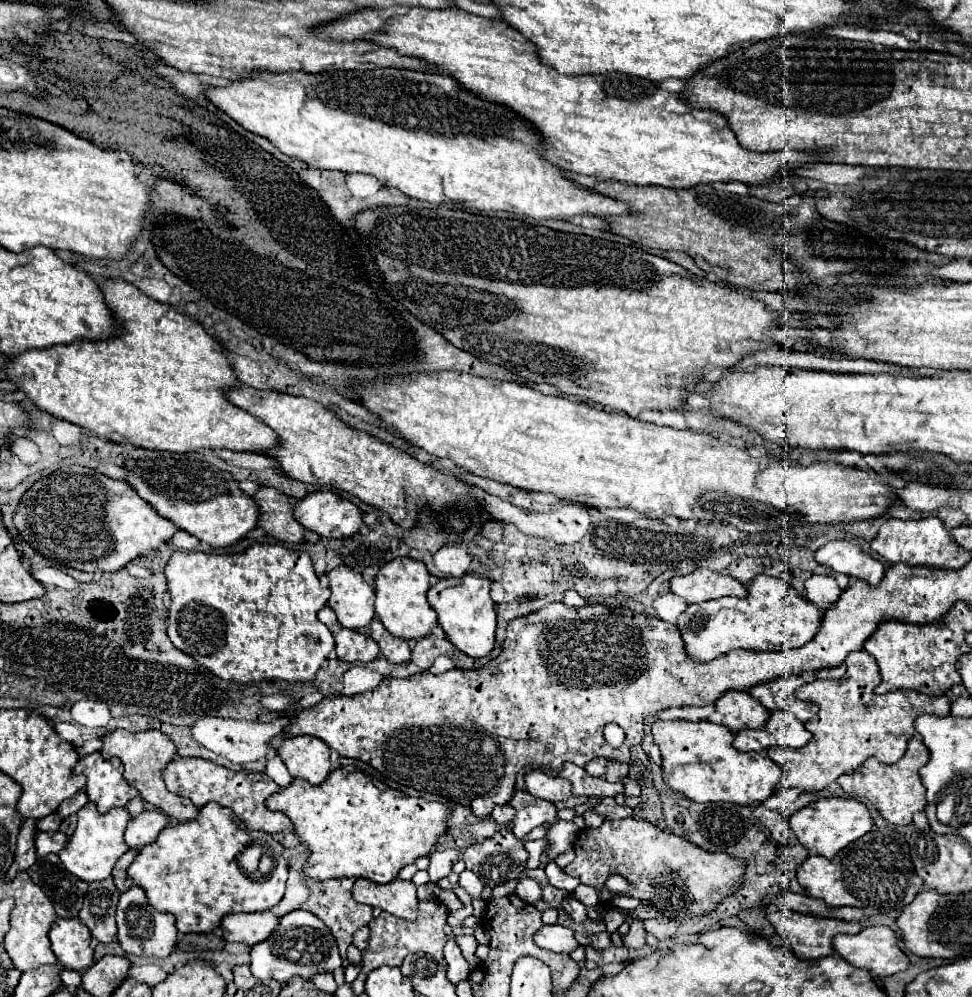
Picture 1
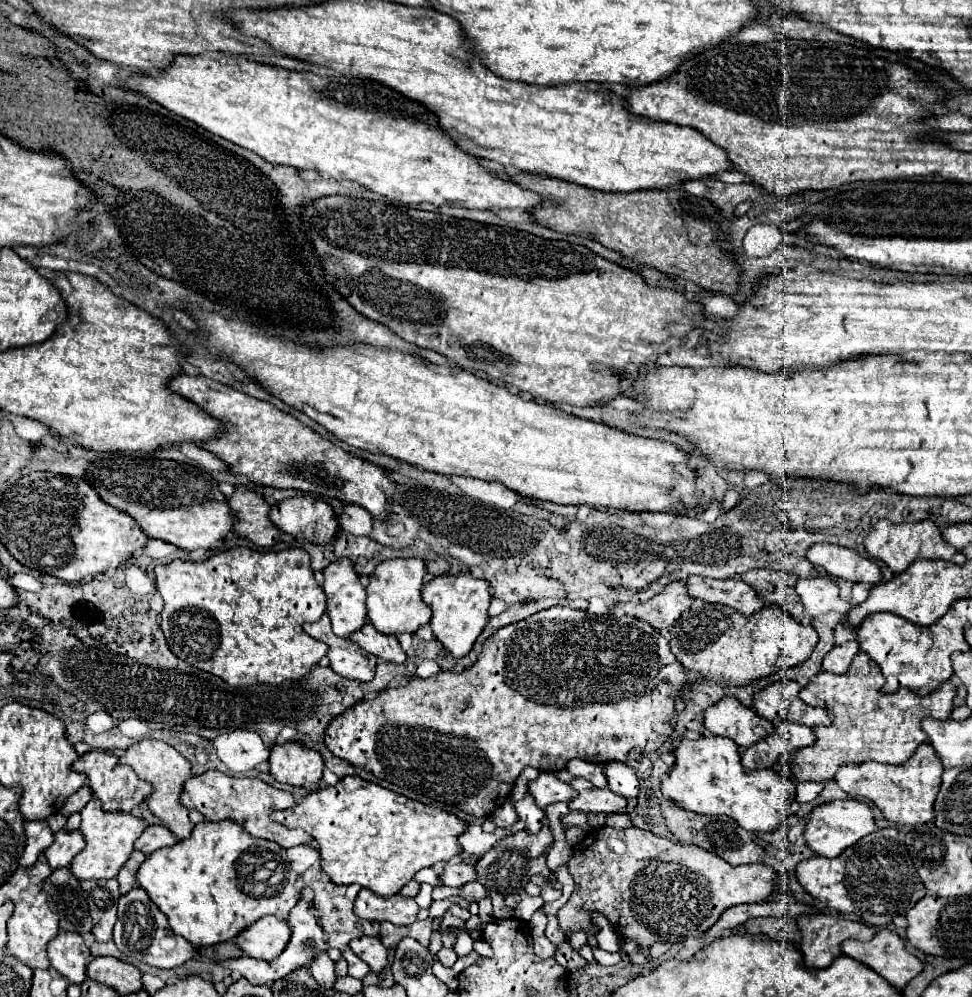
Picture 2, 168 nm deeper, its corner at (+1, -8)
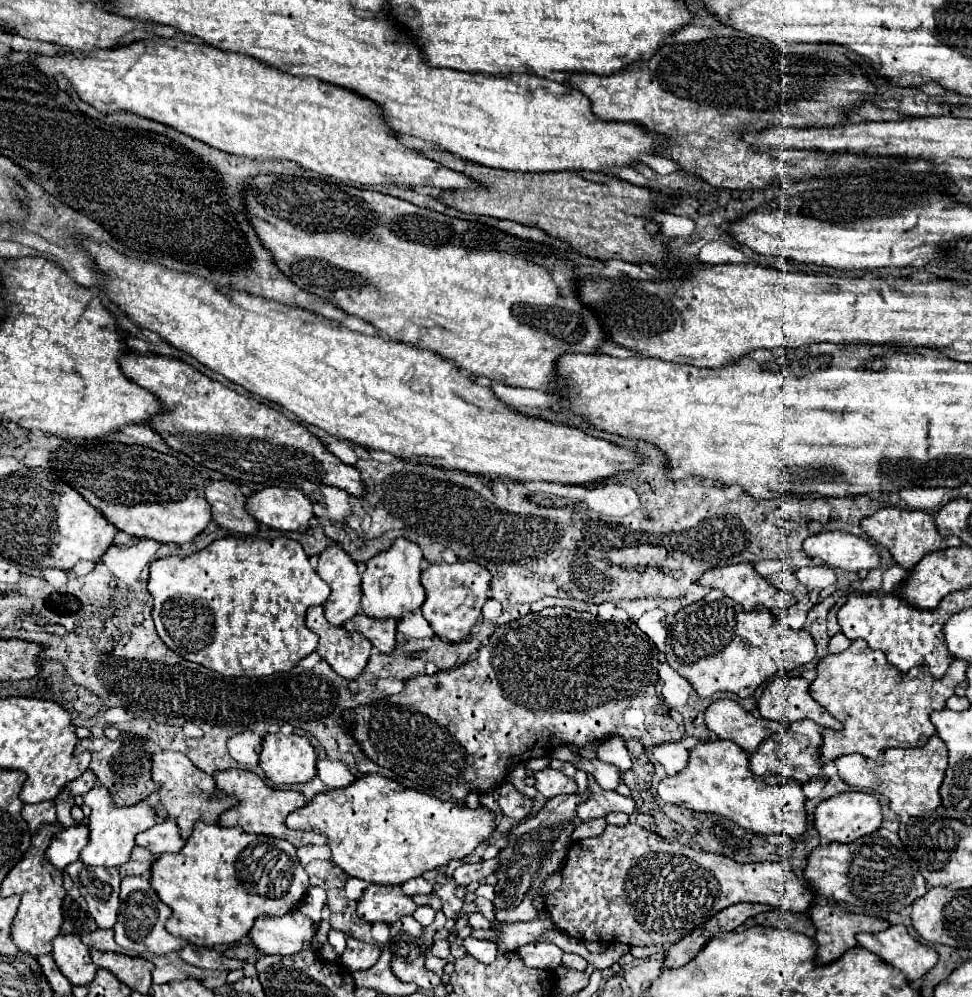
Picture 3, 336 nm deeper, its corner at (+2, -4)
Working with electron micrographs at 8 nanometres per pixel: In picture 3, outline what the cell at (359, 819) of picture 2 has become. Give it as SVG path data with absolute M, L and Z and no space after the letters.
M364 775L352 783L352 787L322 793L306 807L292 811L286 817L286 825L290 829L312 829L324 833L332 849L332 863L338 865L346 875L378 885L402 885L412 877L420 877L426 871L448 865L452 859L464 859L466 855L472 855L478 845L486 845L496 831L496 817L486 807L468 809L464 805L454 805L440 801L434 795L408 789L382 775Z

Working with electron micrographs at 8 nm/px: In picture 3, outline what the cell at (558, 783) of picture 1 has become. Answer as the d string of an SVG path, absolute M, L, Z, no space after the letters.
M546 767L542 771L536 771L534 773L534 779L536 779L536 789L546 797L546 799L552 799L556 795L570 795L570 793L576 793L578 791L578 785L574 779L566 777L562 771L556 771L552 767Z

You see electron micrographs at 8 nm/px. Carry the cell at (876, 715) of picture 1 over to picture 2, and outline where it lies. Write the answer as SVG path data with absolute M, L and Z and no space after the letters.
M857 653L851 661L851 669L845 675L819 671L809 681L809 685L801 689L801 699L805 703L827 709L831 725L813 727L813 733L817 737L815 745L799 749L787 759L787 765L793 767L793 781L813 781L825 785L845 763L879 761L901 765L927 739L925 731L921 729L921 721L925 717L943 717L941 721L947 721L951 715L955 687L951 687L949 683L943 683L927 697L915 697L905 689L897 691L895 695L881 695L881 687L883 675L881 671L877 671L877 665L865 653Z

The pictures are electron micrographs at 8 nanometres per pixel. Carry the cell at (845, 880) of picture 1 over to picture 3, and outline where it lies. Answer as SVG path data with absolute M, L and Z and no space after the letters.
M878 829L856 843L824 843L824 847L816 847L808 857L804 875L818 895L834 897L838 903L850 907L860 907L862 913L874 917L902 911L926 893L926 883L916 863L900 843L898 833L888 829Z

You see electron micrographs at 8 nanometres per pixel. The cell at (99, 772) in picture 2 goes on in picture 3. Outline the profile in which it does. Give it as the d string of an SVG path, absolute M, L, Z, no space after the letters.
M120 735L116 741L110 739L102 739L102 737L88 737L82 739L76 747L76 751L90 751L92 753L92 761L90 761L90 769L96 773L98 781L110 791L114 803L118 807L124 805L134 805L142 799L146 799L150 793L158 791L160 785L152 781L150 775L150 761L152 761L152 751L148 745L148 739L140 737L140 735Z

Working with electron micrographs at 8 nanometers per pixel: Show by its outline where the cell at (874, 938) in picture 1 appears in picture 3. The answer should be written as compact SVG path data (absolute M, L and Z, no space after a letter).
M892 925L880 933L860 933L858 943L900 969L910 981L924 977L938 961L936 949L910 937L904 925Z

